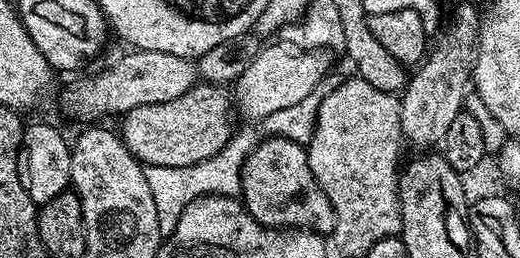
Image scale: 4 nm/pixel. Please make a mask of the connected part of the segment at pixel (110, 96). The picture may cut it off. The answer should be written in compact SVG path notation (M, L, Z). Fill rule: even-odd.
M133 49L126 57L121 57L110 69L105 69L102 73L97 73L94 77L81 77L78 81L73 81L65 90L61 97L69 104L69 109L78 117L81 123L97 123L100 117L109 117L112 113L124 115L130 113L135 107L145 107L151 103L168 103L171 99L179 99L183 91L187 91L191 86L198 84L199 74L196 64L190 58L179 55L167 55L167 51L147 51L146 49Z

